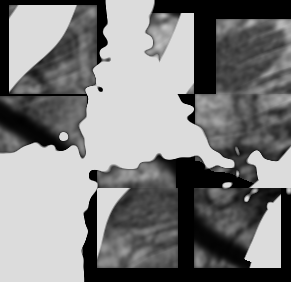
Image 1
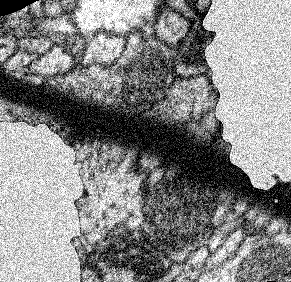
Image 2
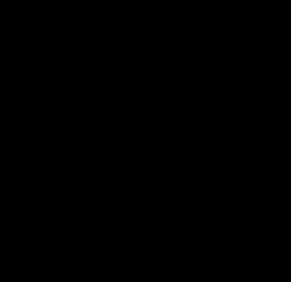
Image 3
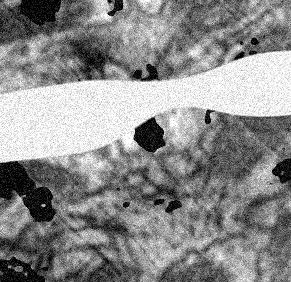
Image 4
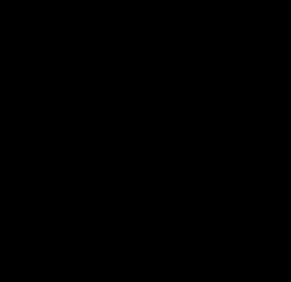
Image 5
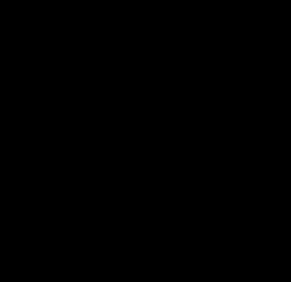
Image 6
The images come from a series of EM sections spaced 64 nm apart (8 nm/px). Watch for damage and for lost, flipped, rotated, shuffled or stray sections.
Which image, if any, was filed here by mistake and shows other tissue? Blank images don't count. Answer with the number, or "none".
none

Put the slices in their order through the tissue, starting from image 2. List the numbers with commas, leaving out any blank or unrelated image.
2, 1, 4

